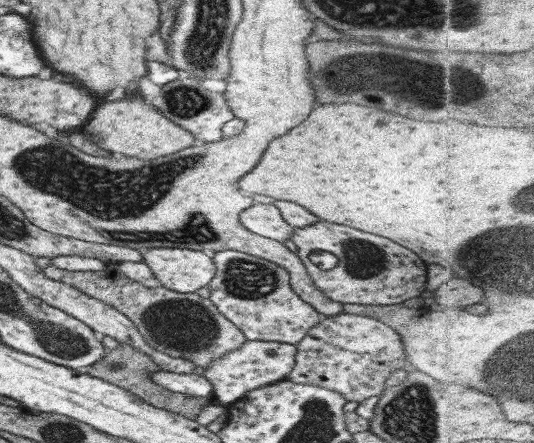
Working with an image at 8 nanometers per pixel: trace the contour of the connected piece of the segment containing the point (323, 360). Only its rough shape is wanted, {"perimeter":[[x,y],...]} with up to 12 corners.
{"perimeter":[[325,316],[297,344],[286,380],[380,396],[408,363],[377,319]]}

